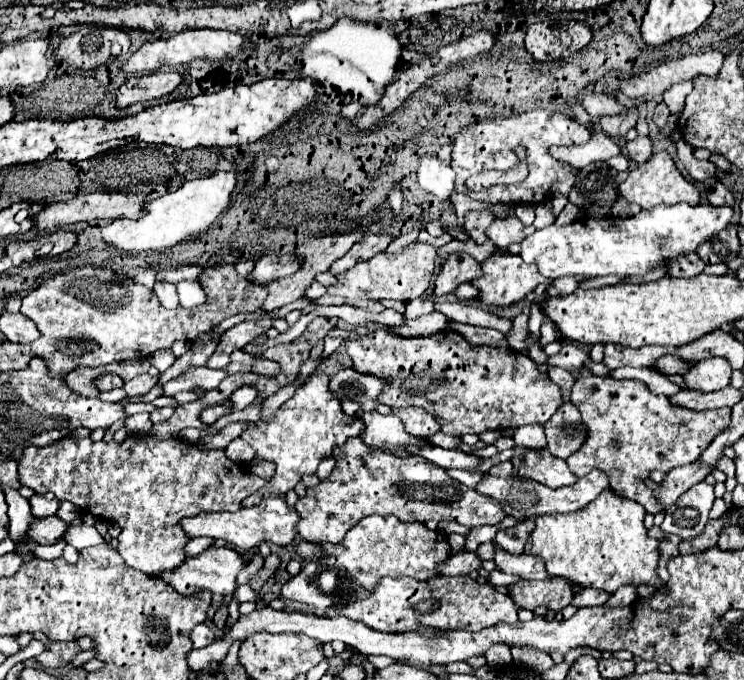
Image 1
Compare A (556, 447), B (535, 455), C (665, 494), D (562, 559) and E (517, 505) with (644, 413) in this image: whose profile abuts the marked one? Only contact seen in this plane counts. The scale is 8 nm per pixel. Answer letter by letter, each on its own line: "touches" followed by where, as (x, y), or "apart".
A: touches (583, 426)
B: touches (570, 469)
C: touches (655, 498)
D: touches (629, 499)
E: touches (603, 472)

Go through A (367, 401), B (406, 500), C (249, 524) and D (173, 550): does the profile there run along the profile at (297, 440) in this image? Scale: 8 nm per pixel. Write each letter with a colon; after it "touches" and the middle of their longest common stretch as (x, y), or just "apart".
A: touches (338, 400)
B: touches (344, 442)
C: touches (262, 499)
D: touches (252, 493)

